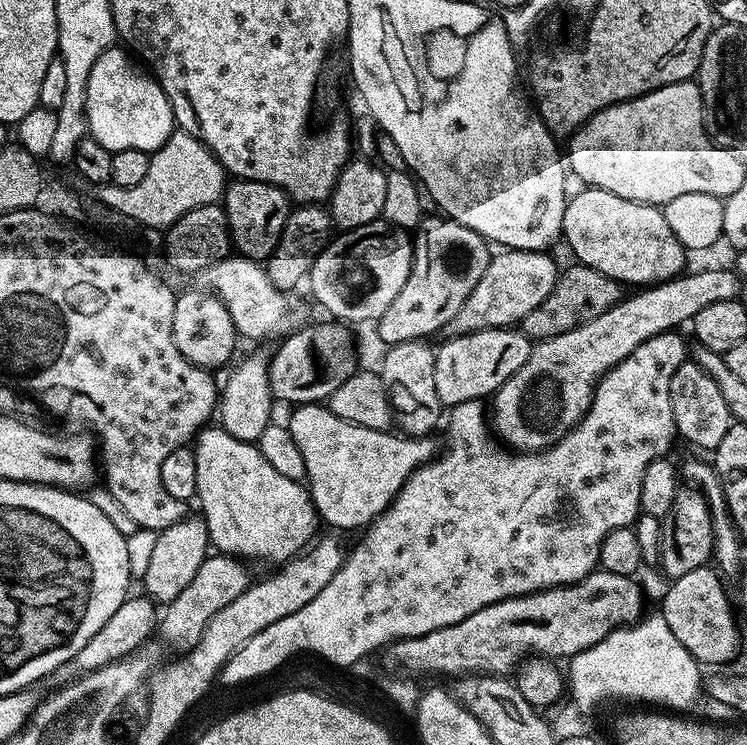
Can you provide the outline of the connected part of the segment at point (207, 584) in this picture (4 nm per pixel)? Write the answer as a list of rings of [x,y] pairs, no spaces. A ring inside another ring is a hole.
[[[209,554],[202,566],[198,566],[194,579],[186,585],[186,590],[182,590],[182,594],[178,594],[178,598],[174,598],[163,609],[158,620],[158,636],[160,632],[161,642],[168,648],[174,648],[174,652],[178,654],[192,649],[202,638],[210,618],[214,618],[214,614],[218,614],[222,606],[234,602],[234,598],[238,598],[238,594],[248,588],[248,568],[249,565],[237,557]]]

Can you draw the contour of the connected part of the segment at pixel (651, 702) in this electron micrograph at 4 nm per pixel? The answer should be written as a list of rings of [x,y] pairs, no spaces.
[[[648,614],[635,623],[616,627],[597,645],[569,659],[566,666],[570,700],[583,710],[596,708],[603,700],[645,700],[648,706],[688,710],[684,708],[692,708],[702,696],[701,665],[674,638],[659,614]]]

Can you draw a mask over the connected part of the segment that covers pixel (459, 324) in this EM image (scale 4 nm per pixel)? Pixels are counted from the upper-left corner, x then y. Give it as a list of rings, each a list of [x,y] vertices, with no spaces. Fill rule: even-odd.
[[[497,251],[493,255],[492,261],[486,266],[486,274],[482,274],[482,278],[478,278],[478,286],[474,286],[474,290],[470,290],[470,298],[466,298],[466,302],[462,302],[462,310],[458,310],[458,314],[454,314],[454,318],[450,318],[448,325],[442,329],[443,335],[445,337],[461,336],[478,330],[510,328],[519,325],[520,321],[524,320],[525,315],[530,314],[530,310],[534,310],[534,306],[539,306],[541,302],[546,302],[550,290],[554,290],[558,267],[556,268],[555,262],[548,255],[547,251]]]

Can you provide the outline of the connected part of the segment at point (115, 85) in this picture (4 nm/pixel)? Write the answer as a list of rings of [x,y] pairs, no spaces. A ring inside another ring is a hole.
[[[113,46],[99,54],[94,62],[85,92],[87,135],[102,142],[102,146],[113,153],[133,148],[151,154],[172,136],[172,107],[156,77],[139,63],[131,64],[127,55],[123,47]]]

